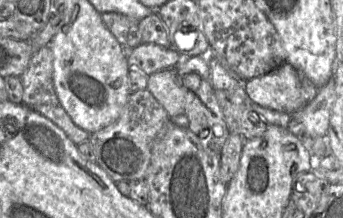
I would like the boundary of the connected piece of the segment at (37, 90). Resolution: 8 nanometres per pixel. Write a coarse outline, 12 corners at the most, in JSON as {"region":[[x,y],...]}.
{"region":[[35,50],[20,79],[24,105],[76,145],[90,133],[59,102],[53,52]]}

